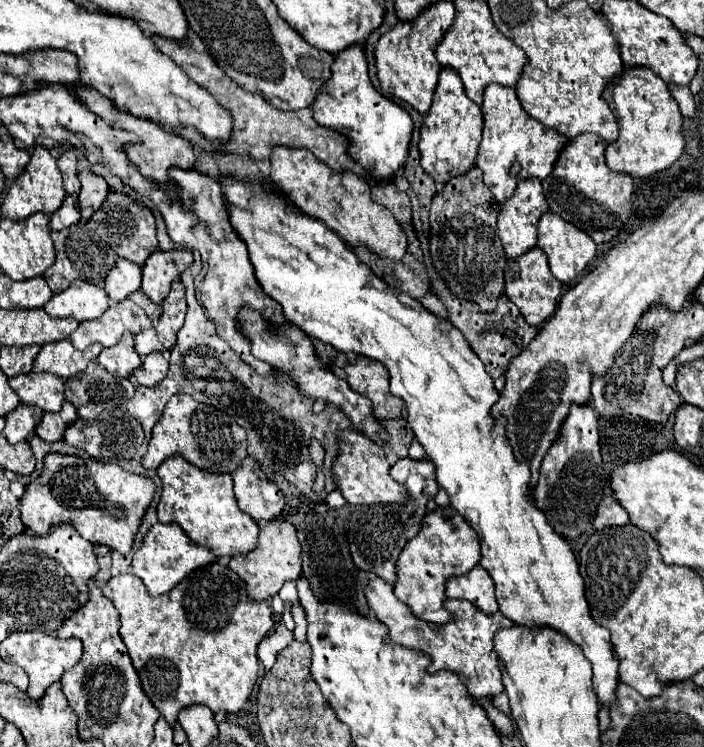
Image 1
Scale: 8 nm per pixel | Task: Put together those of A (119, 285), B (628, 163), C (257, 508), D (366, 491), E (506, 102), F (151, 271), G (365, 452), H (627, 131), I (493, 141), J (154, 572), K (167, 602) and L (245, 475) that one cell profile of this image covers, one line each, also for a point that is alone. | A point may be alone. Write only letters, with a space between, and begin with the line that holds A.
A
B H
C L
D G
E I
F
J
K

